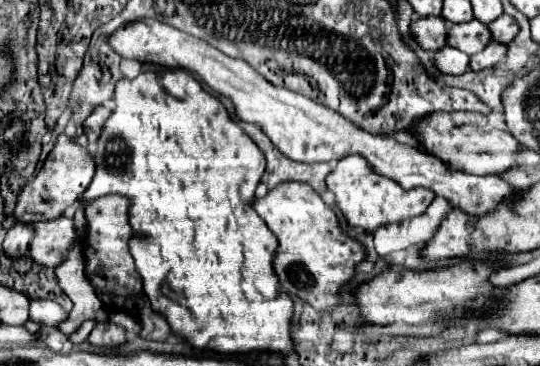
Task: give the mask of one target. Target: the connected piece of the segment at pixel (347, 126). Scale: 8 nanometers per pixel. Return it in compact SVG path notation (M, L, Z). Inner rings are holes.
M141 19L141 21L135 21L135 23L129 23L125 27L119 27L119 31L109 39L109 45L115 47L115 51L121 55L121 57L129 57L129 59L139 59L143 63L155 63L155 65L163 65L163 67L169 67L169 69L185 69L189 73L195 73L195 77L199 77L211 91L215 91L217 95L225 95L233 101L235 105L235 113L241 121L245 123L251 123L251 125L257 125L261 127L267 137L273 141L273 145L287 157L295 159L295 161L303 161L303 163L319 163L319 161L339 161L341 157L345 155L363 155L371 165L373 165L373 171L377 171L379 175L385 175L393 181L397 181L401 187L405 189L413 189L413 187L427 187L431 189L435 195L439 197L445 197L451 207L459 207L463 213L467 215L473 215L473 217L481 217L481 215L487 215L491 211L495 211L501 203L505 203L505 199L519 199L521 195L521 189L513 187L511 183L507 183L505 179L497 177L497 175L469 175L465 171L457 171L457 169L451 169L443 159L435 157L433 153L427 153L427 151L419 151L419 147L415 145L405 145L405 143L399 143L395 141L395 137L383 137L383 135L371 135L359 127L355 127L353 123L349 123L343 115L335 113L333 109L327 109L323 105L317 105L313 103L311 99L307 99L305 95L299 95L299 93L293 93L289 89L281 89L281 87L275 87L271 85L269 81L265 81L249 63L245 63L243 59L231 59L227 57L225 53L221 53L219 49L211 47L209 43L193 37L193 35L187 35L187 33L181 33L177 31L175 27L169 27L165 23L159 23L155 19Z

